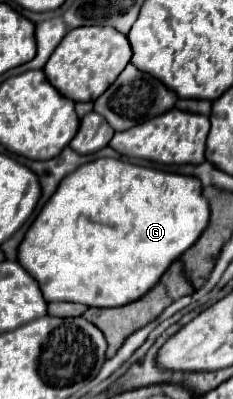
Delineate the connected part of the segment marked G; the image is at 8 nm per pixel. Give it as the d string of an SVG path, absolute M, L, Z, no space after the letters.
M112 157L96 159L62 179L18 245L18 263L36 279L46 301L122 307L148 293L170 263L196 243L208 225L208 215L208 201L196 177L138 167Z

